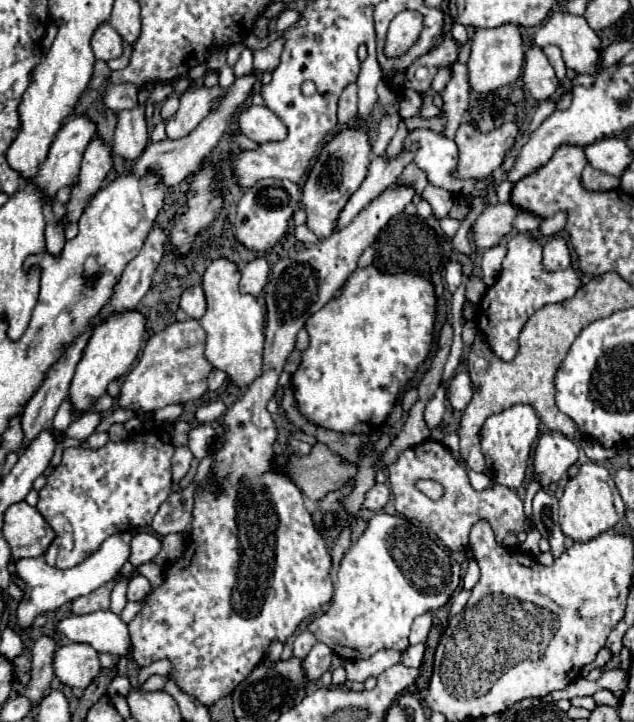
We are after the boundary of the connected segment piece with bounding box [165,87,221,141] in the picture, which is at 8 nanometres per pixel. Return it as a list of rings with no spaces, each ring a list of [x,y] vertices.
[[[215,87],[213,91],[209,89],[189,89],[181,95],[181,107],[179,111],[165,123],[165,133],[167,139],[177,141],[187,137],[197,125],[209,115],[209,107],[213,99],[221,93],[221,87]]]

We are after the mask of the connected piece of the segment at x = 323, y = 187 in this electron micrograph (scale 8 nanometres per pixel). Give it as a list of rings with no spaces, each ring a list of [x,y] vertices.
[[[361,125],[343,127],[339,133],[331,135],[331,139],[319,151],[307,181],[303,185],[301,205],[307,213],[307,227],[321,239],[329,237],[335,229],[335,215],[343,209],[343,203],[359,189],[363,183],[363,175],[367,175],[367,167],[371,161],[371,137],[369,129]]]

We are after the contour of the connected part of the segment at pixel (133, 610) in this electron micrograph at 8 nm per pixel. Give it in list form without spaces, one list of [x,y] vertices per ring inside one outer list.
[[[146,598],[138,602],[128,602],[123,611],[120,614],[120,618],[126,623],[129,624],[132,619],[141,611]]]

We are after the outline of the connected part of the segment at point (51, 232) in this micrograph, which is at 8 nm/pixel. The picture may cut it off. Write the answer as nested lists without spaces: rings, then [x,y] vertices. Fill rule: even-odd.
[[[49,223],[47,229],[45,229],[45,249],[53,255],[59,255],[61,247],[65,243],[65,237],[63,237],[63,227],[59,227],[59,223]]]

